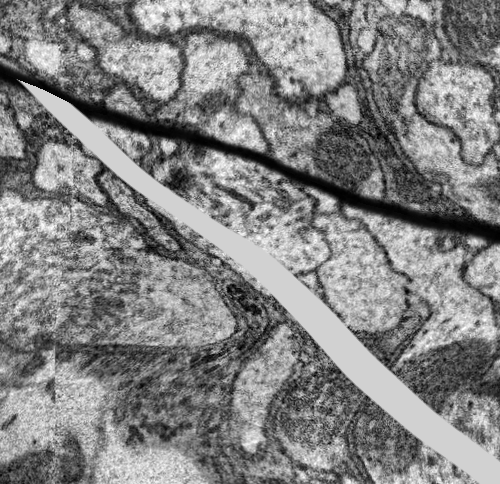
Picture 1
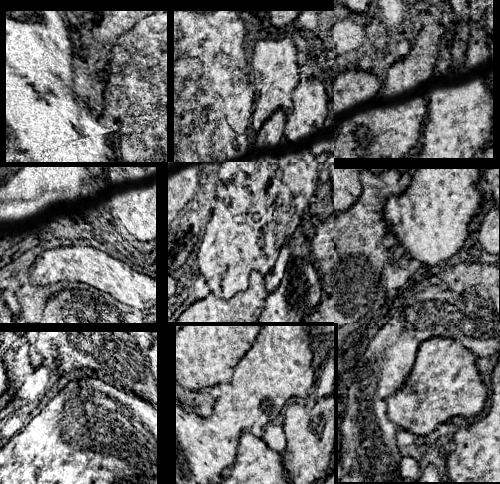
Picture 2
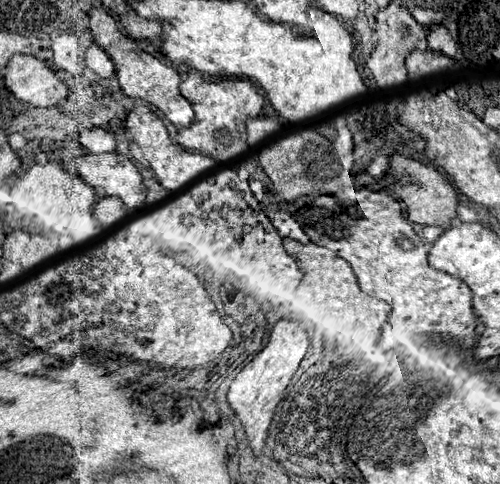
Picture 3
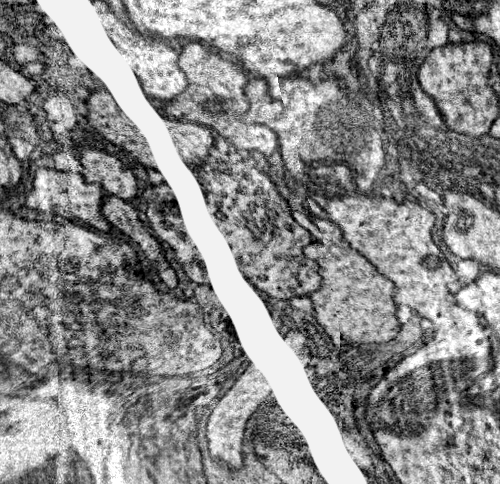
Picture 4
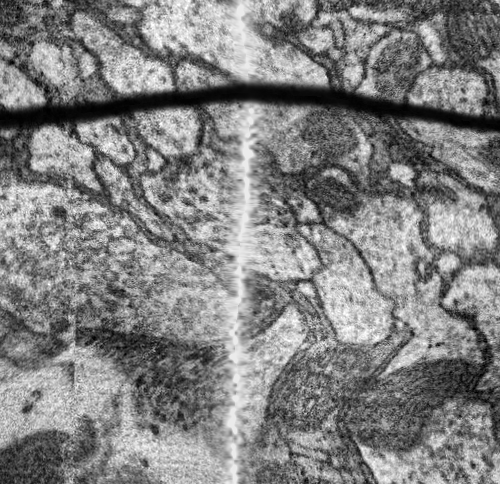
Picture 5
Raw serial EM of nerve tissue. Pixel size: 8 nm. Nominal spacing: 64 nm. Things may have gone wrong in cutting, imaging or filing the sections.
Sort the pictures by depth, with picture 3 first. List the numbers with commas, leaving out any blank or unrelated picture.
3, 5, 1, 2, 4

